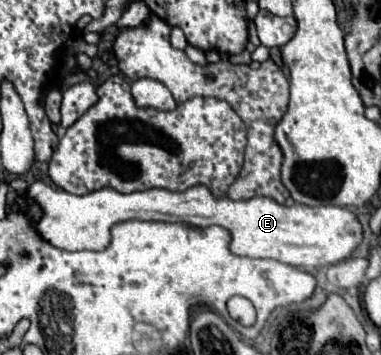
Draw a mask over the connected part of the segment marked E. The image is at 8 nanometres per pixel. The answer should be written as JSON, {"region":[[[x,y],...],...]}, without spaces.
{"region":[[[38,180],[28,187],[26,195],[44,209],[44,217],[36,223],[36,229],[50,245],[66,251],[106,249],[106,245],[110,245],[112,225],[128,219],[192,223],[196,227],[220,225],[230,231],[236,255],[276,259],[294,267],[328,267],[340,263],[362,243],[362,225],[352,209],[336,205],[312,207],[302,203],[282,205],[270,197],[234,201],[214,197],[206,185],[196,185],[182,193],[148,189],[124,195],[114,189],[100,189],[88,195],[72,195]]]}

